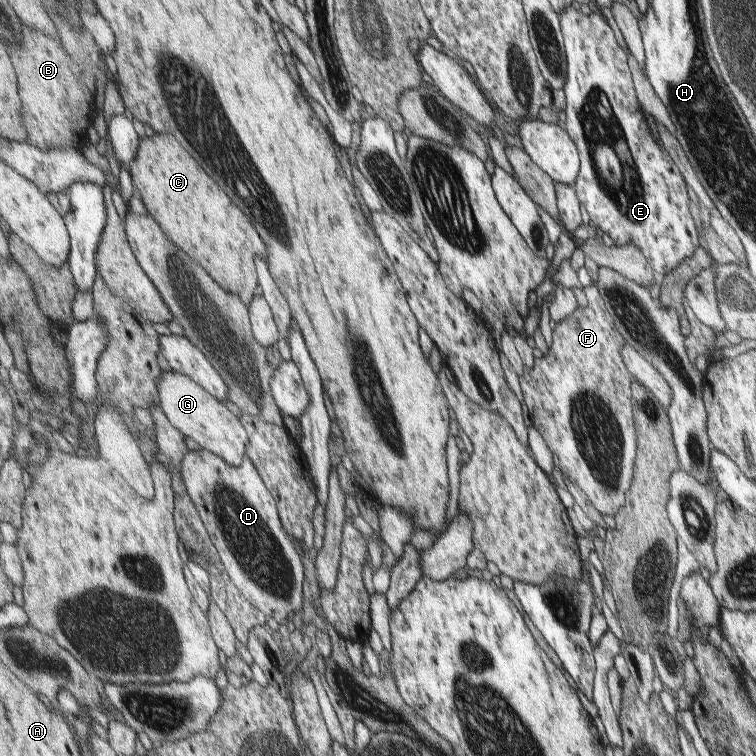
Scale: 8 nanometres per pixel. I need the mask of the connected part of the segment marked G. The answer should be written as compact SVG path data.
M176 371L164 372L158 383L162 414L185 437L193 439L199 447L222 457L228 464L239 467L247 458L250 436L239 417L229 412L217 398L213 397L197 381Z

